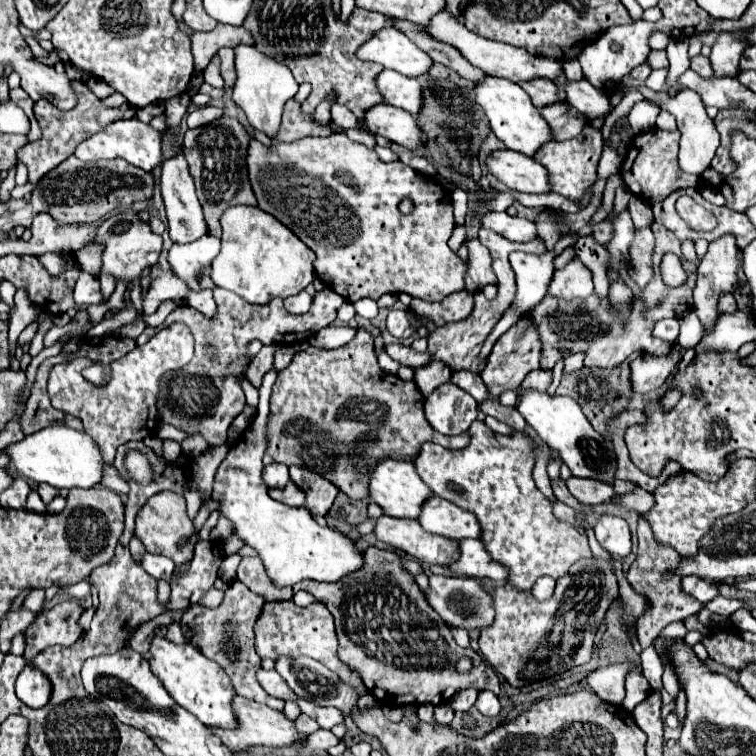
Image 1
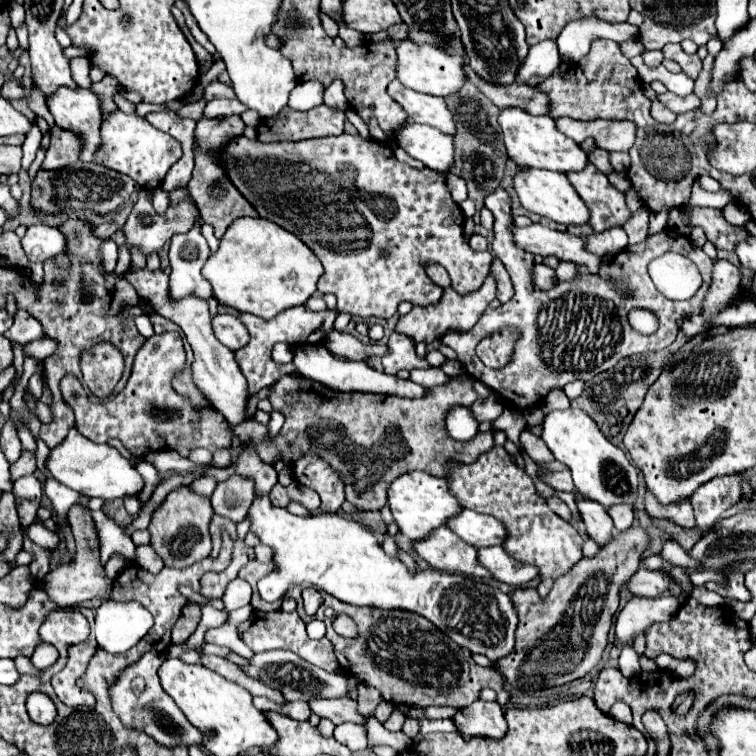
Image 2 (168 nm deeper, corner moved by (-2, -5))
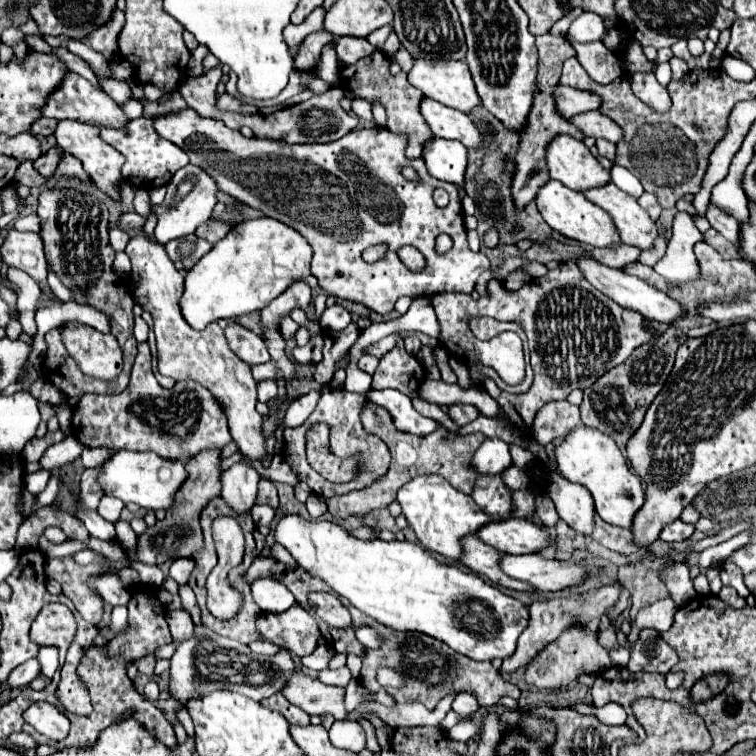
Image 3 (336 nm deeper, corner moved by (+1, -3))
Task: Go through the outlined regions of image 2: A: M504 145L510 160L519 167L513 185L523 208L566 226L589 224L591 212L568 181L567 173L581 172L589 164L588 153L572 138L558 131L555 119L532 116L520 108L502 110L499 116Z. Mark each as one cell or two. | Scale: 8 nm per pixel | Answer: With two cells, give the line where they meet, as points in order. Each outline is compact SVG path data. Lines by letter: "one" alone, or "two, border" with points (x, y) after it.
A: two, border (519, 167), (545, 168), (566, 175)

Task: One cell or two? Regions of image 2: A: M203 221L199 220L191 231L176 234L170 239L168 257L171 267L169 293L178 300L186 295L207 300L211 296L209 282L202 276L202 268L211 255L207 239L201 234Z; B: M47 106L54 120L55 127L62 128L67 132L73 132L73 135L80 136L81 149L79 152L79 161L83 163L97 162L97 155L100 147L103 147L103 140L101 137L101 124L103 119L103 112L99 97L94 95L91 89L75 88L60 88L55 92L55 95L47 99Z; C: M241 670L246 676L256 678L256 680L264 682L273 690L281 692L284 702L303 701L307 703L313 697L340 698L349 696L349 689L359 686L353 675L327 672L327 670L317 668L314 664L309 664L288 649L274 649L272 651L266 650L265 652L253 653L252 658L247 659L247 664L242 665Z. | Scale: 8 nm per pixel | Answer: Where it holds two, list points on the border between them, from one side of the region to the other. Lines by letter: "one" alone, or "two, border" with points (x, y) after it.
A: one
B: one
C: one

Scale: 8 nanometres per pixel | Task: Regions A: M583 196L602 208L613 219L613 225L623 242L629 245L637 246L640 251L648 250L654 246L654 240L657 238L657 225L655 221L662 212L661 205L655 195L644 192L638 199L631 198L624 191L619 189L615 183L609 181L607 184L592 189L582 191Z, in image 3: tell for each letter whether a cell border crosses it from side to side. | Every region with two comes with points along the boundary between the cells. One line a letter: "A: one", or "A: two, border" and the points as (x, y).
A: two, border (637, 199), (636, 201), (654, 221)

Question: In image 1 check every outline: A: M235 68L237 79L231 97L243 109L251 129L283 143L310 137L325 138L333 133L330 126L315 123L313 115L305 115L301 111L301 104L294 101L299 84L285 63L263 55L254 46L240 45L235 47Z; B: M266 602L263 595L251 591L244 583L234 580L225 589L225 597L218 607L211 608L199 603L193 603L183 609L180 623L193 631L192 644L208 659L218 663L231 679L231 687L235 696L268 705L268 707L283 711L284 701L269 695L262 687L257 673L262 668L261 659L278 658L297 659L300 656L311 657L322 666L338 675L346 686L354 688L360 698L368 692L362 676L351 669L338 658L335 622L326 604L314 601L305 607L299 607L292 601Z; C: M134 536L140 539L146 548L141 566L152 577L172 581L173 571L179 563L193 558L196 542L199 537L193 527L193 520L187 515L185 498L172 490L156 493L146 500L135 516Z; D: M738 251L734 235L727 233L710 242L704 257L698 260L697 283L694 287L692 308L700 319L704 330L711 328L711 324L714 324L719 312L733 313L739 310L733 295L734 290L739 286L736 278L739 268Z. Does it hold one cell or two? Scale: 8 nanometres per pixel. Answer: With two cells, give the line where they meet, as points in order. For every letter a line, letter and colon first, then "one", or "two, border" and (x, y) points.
A: two, border (292, 98), (282, 107), (281, 121), (275, 135), (276, 140)
B: two, border (267, 602), (262, 607), (253, 627), (255, 652), (261, 658)
C: two, border (146, 552), (164, 554), (176, 564)
D: two, border (732, 292), (725, 291), (718, 297), (716, 307), (719, 311)

